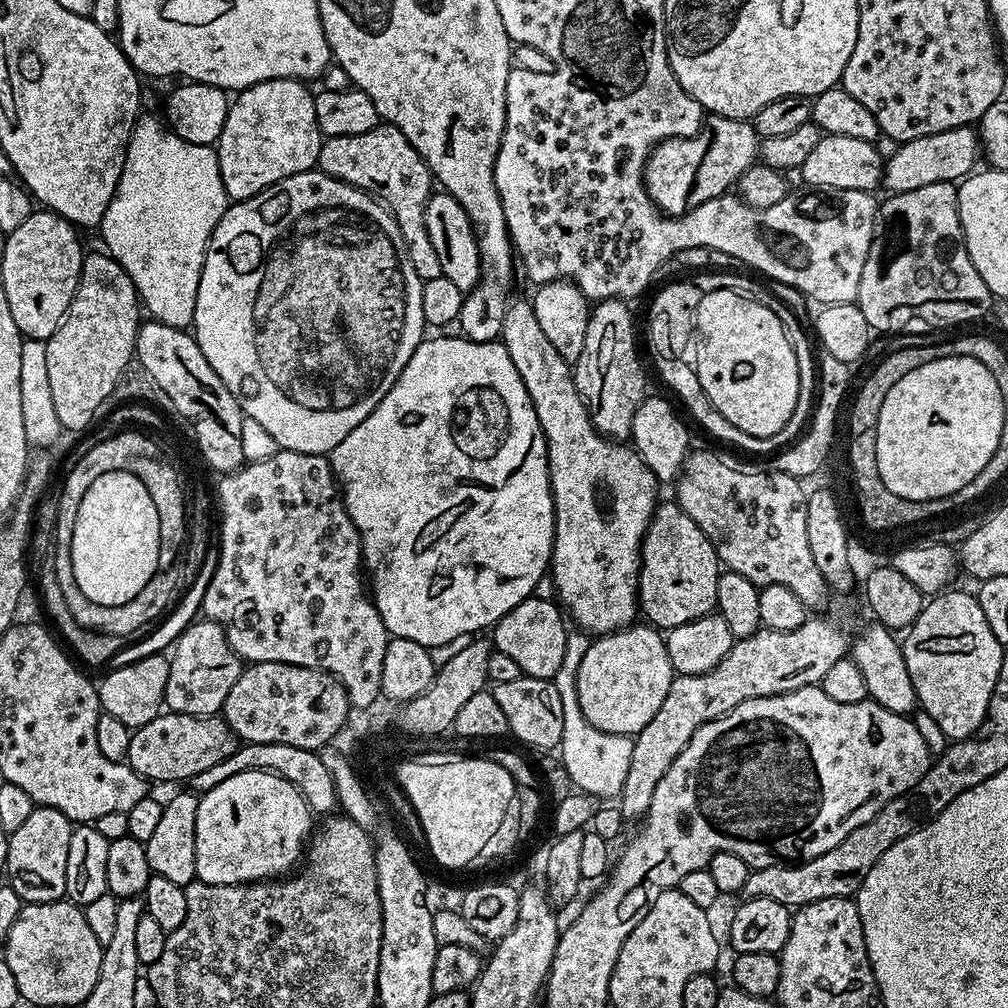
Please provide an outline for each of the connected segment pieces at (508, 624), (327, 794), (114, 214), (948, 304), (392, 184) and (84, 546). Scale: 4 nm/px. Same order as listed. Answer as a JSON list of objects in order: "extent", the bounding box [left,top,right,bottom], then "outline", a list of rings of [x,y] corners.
[{"extent":[490,594,569,680],"outline":[[[533,594],[492,625],[490,640],[495,651],[507,654],[523,675],[551,680],[558,666],[562,666],[562,654],[566,654],[569,631],[565,613],[552,600],[544,600]]]},{"extent":[188,743,338,814],"outline":[[[247,743],[241,745],[229,758],[190,778],[188,786],[193,793],[203,794],[228,778],[232,778],[234,774],[244,773],[246,770],[252,769],[276,772],[280,777],[286,778],[294,787],[299,789],[301,796],[313,813],[330,814],[337,809],[338,798],[335,784],[330,772],[320,760],[318,752],[313,749],[288,746],[286,743]]]},{"extent":[98,115,230,330],"outline":[[[141,115],[136,122],[136,129],[128,143],[128,157],[122,178],[110,206],[106,206],[106,214],[98,225],[98,233],[104,239],[103,247],[108,255],[120,263],[126,274],[130,274],[143,311],[147,315],[149,312],[152,315],[149,317],[155,323],[164,324],[167,328],[188,330],[193,327],[204,255],[230,201],[222,182],[215,147],[184,141],[170,127],[163,123],[160,125],[152,116],[155,115]]]},{"extent":[856,182,993,332],"outline":[[[934,182],[930,186],[918,186],[918,190],[889,195],[889,200],[879,205],[878,223],[856,295],[856,303],[862,314],[866,314],[869,329],[904,332],[915,320],[936,328],[940,320],[944,324],[960,324],[963,320],[980,320],[993,311],[993,294],[986,282],[982,282],[982,274],[974,270],[974,262],[970,262],[966,250],[956,189],[952,182]]]},{"extent":[316,122,442,280],"outline":[[[381,122],[374,130],[366,130],[366,134],[329,136],[320,145],[316,163],[319,171],[358,190],[369,192],[387,208],[394,222],[398,222],[398,230],[402,230],[410,266],[414,266],[421,280],[442,276],[442,266],[438,262],[434,242],[430,242],[424,217],[424,207],[428,205],[428,199],[434,191],[434,177],[418,150],[406,142],[406,134],[402,134],[402,130]]]},{"extent":[70,472,159,606],"outline":[[[112,472],[96,478],[81,498],[70,545],[74,581],[90,602],[98,602],[98,606],[122,606],[130,602],[130,598],[134,598],[134,594],[138,594],[138,590],[146,586],[159,569],[158,511],[149,491],[130,473]]]}]

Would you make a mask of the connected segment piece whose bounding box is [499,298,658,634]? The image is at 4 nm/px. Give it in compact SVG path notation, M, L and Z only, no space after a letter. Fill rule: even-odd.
M513 299L509 303L502 318L499 339L510 354L510 362L518 366L518 374L534 402L534 410L538 414L538 422L548 447L548 477L556 523L550 579L556 583L559 603L571 623L589 634L607 634L627 628L638 616L640 547L644 545L644 535L656 513L656 475L650 466L646 466L646 462L642 462L635 448L624 442L609 440L592 425L588 408L576 388L573 369L547 340L546 333L534 315L531 299Z

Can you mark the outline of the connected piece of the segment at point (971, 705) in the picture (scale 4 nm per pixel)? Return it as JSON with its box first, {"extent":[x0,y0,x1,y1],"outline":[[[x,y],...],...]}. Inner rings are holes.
{"extent":[902,591,1006,742],"outline":[[[952,591],[933,595],[912,627],[907,629],[905,636],[908,637],[902,640],[906,670],[910,670],[910,682],[914,682],[919,707],[938,724],[948,742],[975,737],[985,727],[990,698],[1002,670],[1002,658],[1006,655],[1005,645],[1000,644],[990,630],[977,597],[972,592]]]}

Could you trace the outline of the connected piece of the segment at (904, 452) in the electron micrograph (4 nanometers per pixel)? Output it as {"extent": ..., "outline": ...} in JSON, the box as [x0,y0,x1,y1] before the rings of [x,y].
{"extent":[876,357,1005,500],"outline":[[[966,357],[926,362],[926,366],[918,366],[918,370],[899,379],[886,395],[876,426],[878,473],[886,486],[902,498],[932,500],[953,496],[979,474],[986,462],[990,462],[1000,445],[1005,419],[998,382],[982,362]]]}

